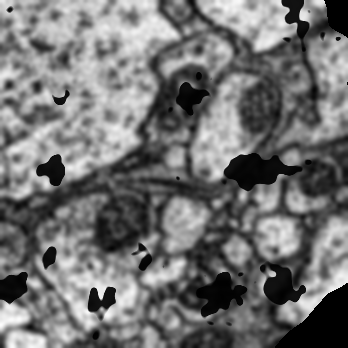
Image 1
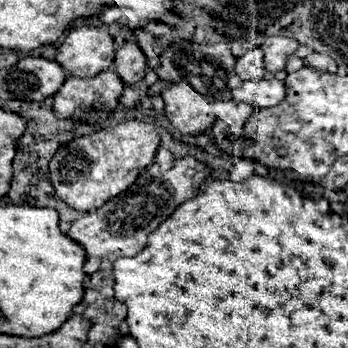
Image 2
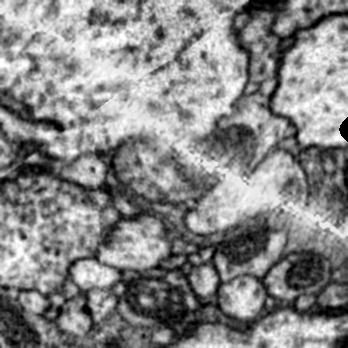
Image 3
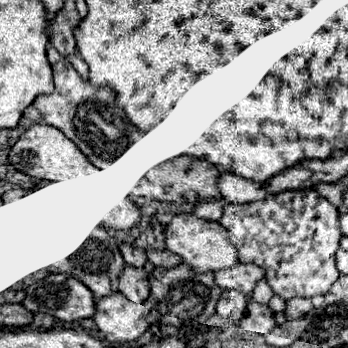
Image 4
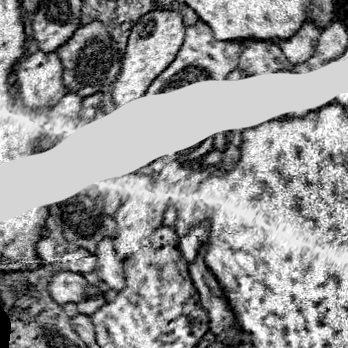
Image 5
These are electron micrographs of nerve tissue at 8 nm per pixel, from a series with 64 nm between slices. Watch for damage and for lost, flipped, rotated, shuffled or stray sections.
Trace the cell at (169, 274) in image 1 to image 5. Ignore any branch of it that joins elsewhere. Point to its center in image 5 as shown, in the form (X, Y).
(109, 270)

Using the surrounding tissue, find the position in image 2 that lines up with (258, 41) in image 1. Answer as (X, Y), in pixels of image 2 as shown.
(46, 220)

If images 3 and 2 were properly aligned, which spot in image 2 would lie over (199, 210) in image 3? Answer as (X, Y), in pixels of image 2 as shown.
(142, 153)

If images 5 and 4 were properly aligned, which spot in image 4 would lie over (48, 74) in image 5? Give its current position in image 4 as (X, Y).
(120, 308)

